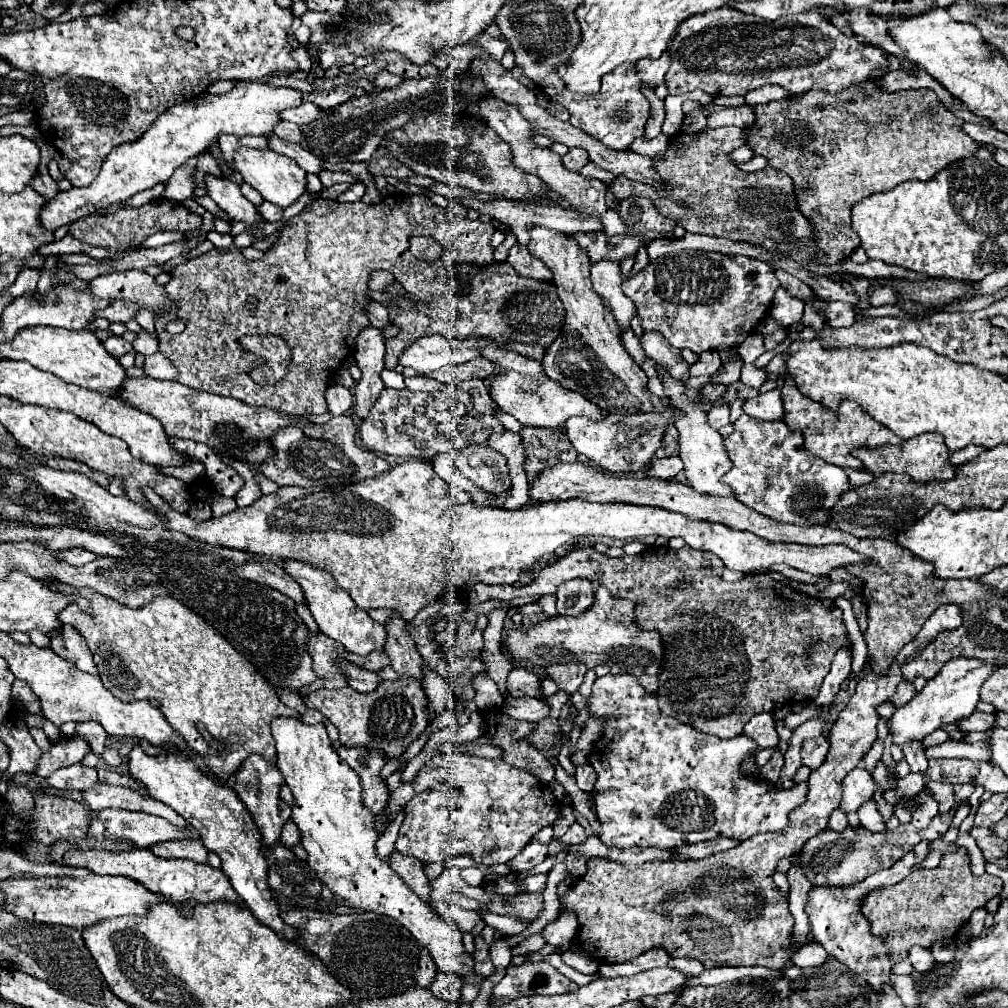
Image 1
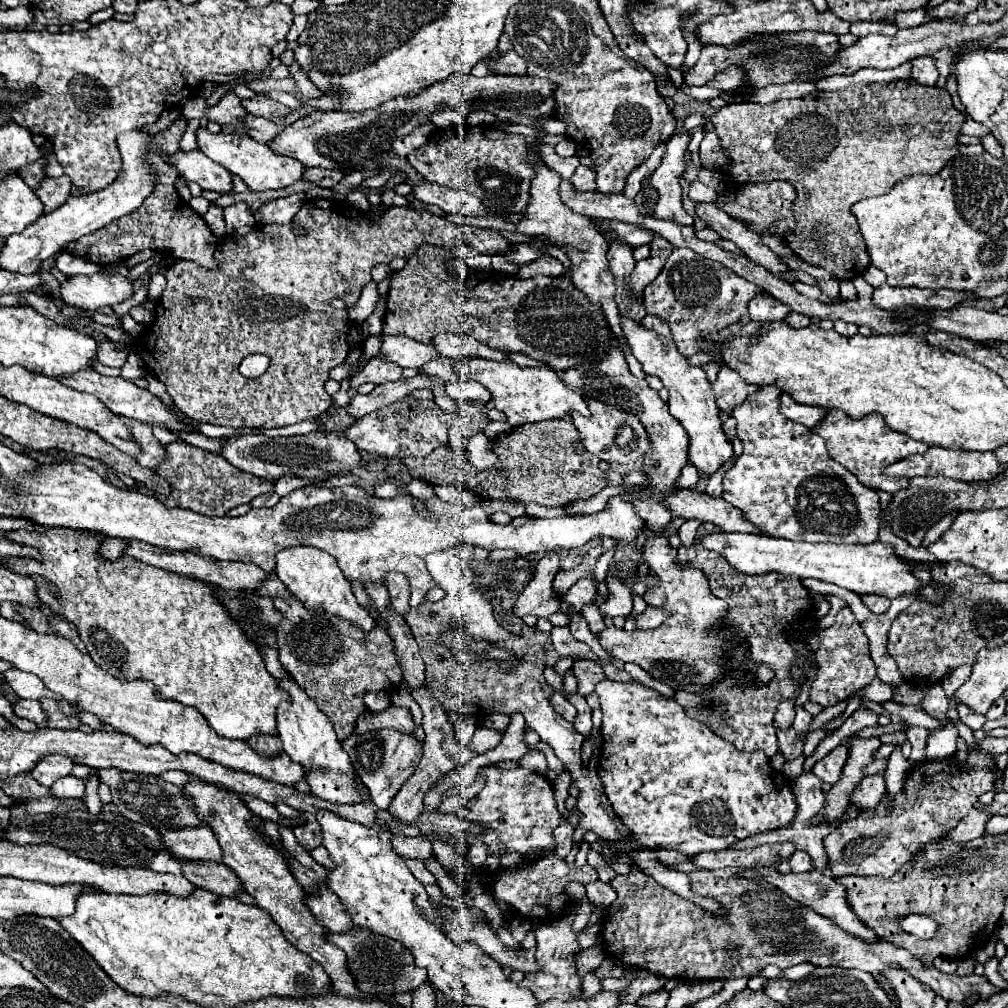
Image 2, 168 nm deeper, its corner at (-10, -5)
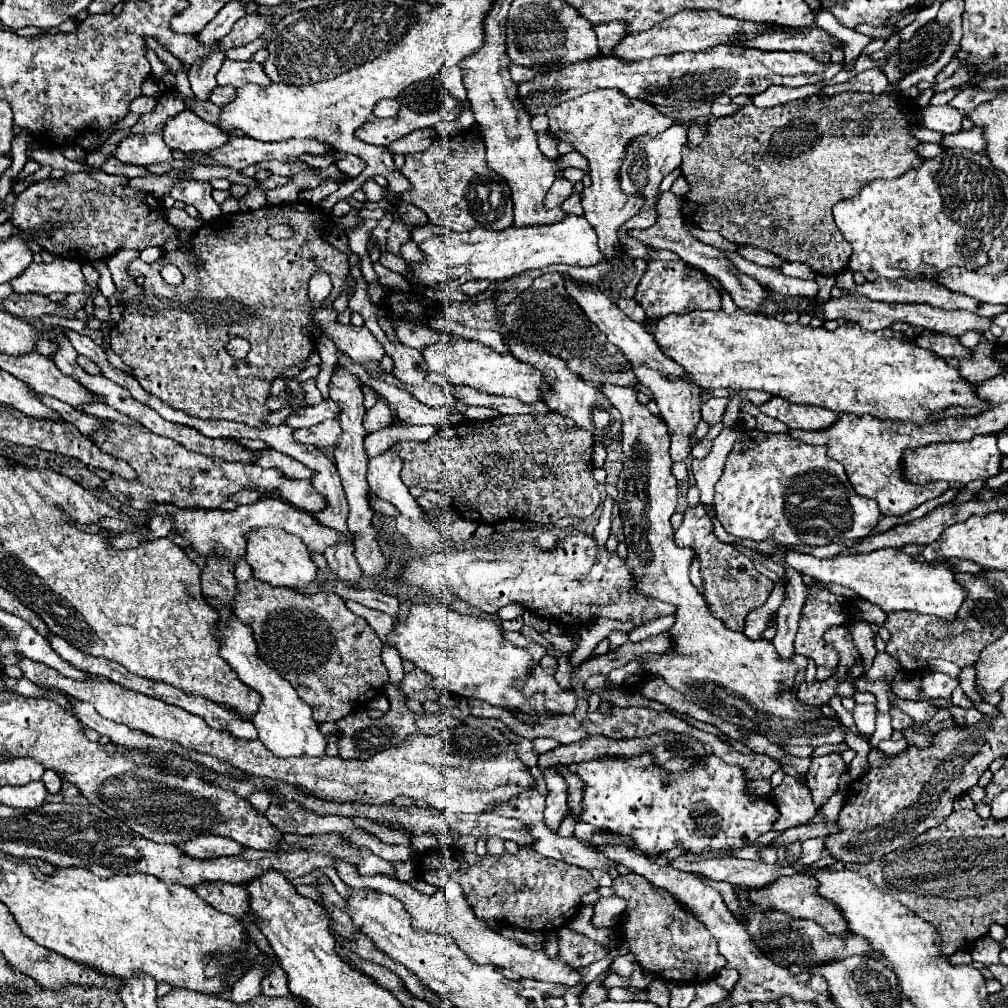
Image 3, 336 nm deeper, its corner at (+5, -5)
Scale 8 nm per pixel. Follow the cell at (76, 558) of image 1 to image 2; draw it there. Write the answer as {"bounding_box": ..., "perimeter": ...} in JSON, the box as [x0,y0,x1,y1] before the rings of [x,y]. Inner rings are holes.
{"bounding_box":[100,537,128,559],"perimeter":[[[108,537],[104,539],[104,545],[100,547],[100,553],[106,557],[106,559],[118,559],[124,549],[128,547],[128,539],[114,539],[114,537]]]}

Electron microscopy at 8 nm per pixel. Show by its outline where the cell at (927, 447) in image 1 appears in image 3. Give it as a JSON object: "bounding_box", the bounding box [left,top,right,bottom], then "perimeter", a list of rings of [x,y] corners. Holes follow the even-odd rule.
{"bounding_box":[903,435,1001,485],"perimeter":[[[975,435],[971,441],[949,441],[949,443],[931,443],[917,449],[907,449],[903,455],[903,477],[911,483],[931,483],[947,481],[951,485],[967,485],[975,479],[989,479],[999,475],[1001,453],[993,435]]]}

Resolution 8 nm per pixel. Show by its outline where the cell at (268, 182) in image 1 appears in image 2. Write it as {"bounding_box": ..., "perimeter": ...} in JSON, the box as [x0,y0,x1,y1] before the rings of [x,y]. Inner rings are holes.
{"bounding_box":[196,127,304,191],"perimeter":[[[198,127],[196,131],[198,149],[210,157],[212,161],[226,167],[230,173],[238,175],[250,191],[268,191],[268,189],[284,189],[296,181],[300,181],[304,167],[294,159],[286,159],[284,155],[276,155],[268,145],[256,143],[254,139],[238,133],[210,133],[206,127]]]}

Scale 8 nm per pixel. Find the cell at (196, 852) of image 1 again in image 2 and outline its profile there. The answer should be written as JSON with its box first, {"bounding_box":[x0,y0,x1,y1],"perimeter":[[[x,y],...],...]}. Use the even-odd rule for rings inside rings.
{"bounding_box":[184,861,242,897],"perimeter":[[[184,861],[184,877],[190,883],[196,883],[196,887],[212,891],[220,897],[236,897],[238,891],[242,891],[242,883],[236,873],[230,871],[226,865],[214,861]]]}

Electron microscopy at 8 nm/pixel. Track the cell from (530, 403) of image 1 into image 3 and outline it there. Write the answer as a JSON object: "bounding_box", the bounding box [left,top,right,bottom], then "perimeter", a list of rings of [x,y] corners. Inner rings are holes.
{"bounding_box":[423,333,549,405],"perimeter":[[[443,333],[443,339],[439,343],[423,349],[423,357],[427,361],[427,369],[445,375],[449,383],[469,385],[477,391],[487,391],[499,397],[517,397],[525,405],[533,405],[541,401],[545,391],[549,391],[541,379],[541,373],[533,371],[533,367],[529,367],[527,363],[521,363],[513,355],[499,355],[491,351],[489,347],[475,341],[465,341],[465,339],[449,341],[447,333]]]}

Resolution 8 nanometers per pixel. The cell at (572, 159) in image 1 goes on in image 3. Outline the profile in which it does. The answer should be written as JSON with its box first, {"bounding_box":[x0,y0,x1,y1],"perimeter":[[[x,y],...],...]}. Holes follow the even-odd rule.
{"bounding_box":[545,177,573,209],"perimeter":[[[557,177],[555,183],[551,185],[549,193],[545,195],[545,207],[553,209],[553,207],[561,207],[563,201],[573,193],[573,183],[565,177]]]}

